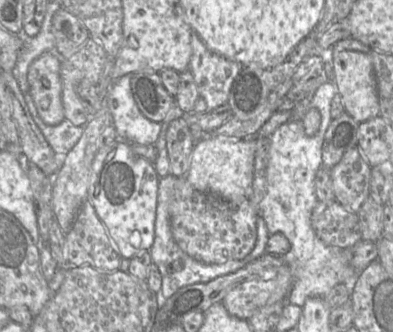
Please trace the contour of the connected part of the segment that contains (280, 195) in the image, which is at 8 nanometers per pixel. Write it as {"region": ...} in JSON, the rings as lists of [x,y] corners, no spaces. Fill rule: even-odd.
{"region":[[[332,80],[319,86],[310,102],[310,108],[319,110],[322,120],[318,132],[307,135],[302,120],[289,120],[279,126],[270,136],[268,163],[266,167],[267,192],[258,206],[269,235],[282,233],[291,248],[283,256],[290,267],[293,281],[288,302],[303,306],[309,297],[322,297],[338,284],[354,286],[361,271],[351,265],[351,252],[348,248],[330,246],[317,237],[311,226],[311,213],[318,198],[315,192],[315,177],[322,167],[322,145],[324,134],[332,120],[331,101],[338,94]]]}

